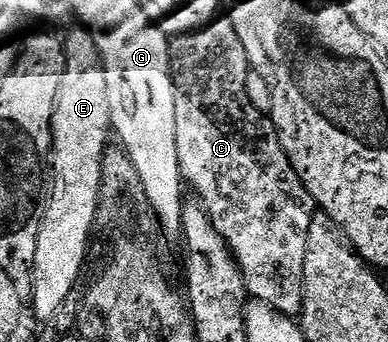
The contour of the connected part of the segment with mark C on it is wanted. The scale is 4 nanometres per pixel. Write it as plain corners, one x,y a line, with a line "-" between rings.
215,19
210,25
198,29
195,33
182,35
172,42
169,54
169,71
173,75
173,86
175,87
175,139
179,147
179,167
184,184
197,192
196,200
207,211
215,231
227,243
232,251
237,266
245,280
245,288
250,298
267,303
273,309
278,309
285,317
296,318
305,305
305,276
303,275
303,263
307,259
307,231
311,231
311,223
315,216
313,197
303,187
299,175
293,169
289,156
281,146
277,137
277,128
273,126
272,120
266,119
261,112
254,107
250,97
250,74
247,51
243,51
243,43
239,43
239,35
235,35
235,27
232,20

